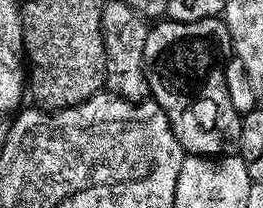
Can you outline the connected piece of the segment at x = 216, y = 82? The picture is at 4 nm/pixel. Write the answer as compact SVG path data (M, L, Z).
M220 17L202 21L165 18L149 30L144 50L148 90L157 108L166 113L172 132L185 152L223 157L235 155L240 150L242 115L230 105L224 72L231 51L232 38Z

